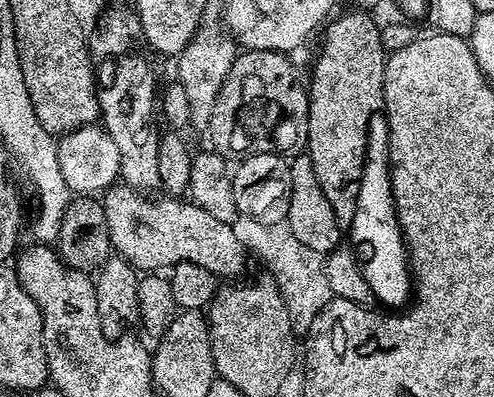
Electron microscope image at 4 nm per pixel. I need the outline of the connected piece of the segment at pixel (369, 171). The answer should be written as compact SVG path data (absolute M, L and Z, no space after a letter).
M377 111L368 120L368 140L365 145L363 172L360 174L359 193L355 200L355 213L352 224L349 226L347 236L350 245L355 251L357 261L361 267L362 276L371 288L378 303L382 302L387 308L399 308L412 291L412 273L408 265L408 250L405 247L401 226L398 224L397 210L394 207L394 192L391 188L389 170L389 122L384 111Z

